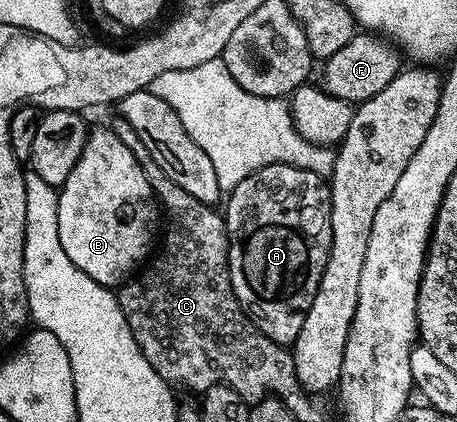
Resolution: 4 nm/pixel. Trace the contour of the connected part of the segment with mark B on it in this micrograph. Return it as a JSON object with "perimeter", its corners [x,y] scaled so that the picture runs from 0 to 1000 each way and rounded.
{"perimeter":[[[199,301],[188,327],[184,355],[175,365],[166,393],[158,393],[158,412],[149,412],[149,422],[131,438],[127,460],[127,543],[131,545],[131,583],[140,583],[140,602],[149,602],[149,611],[158,611],[162,628],[175,640],[184,640],[184,649],[193,649],[193,659],[201,659],[210,668],[234,678],[258,678],[278,659],[291,656],[313,633],[311,614],[319,604],[324,604],[322,609],[330,604],[328,585],[337,578],[337,557],[344,555],[346,540],[350,550],[350,483],[339,467],[333,441],[324,431],[324,422],[315,412],[315,403],[306,393],[306,384],[298,384],[289,355],[280,355],[280,346],[271,346],[271,336],[263,336],[258,320],[239,301]]]}

